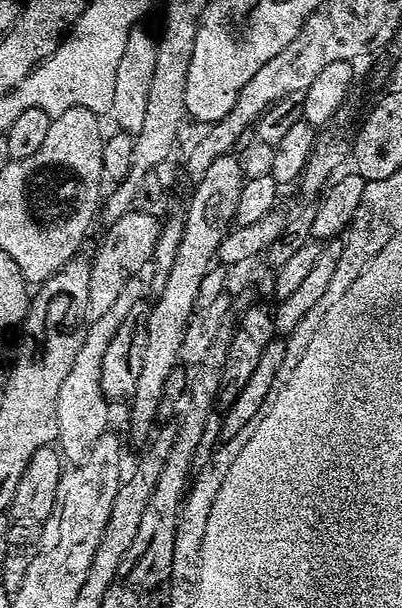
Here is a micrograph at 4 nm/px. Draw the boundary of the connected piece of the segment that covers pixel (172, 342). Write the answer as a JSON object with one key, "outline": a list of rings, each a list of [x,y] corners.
{"outline":[[[224,155],[213,159],[213,163],[209,163],[209,171],[205,171],[205,175],[194,182],[195,190],[191,193],[191,202],[183,217],[183,234],[181,243],[177,243],[177,255],[173,255],[173,267],[169,267],[162,278],[163,290],[147,314],[145,359],[141,363],[141,375],[137,378],[137,391],[133,391],[129,398],[131,437],[135,441],[143,443],[152,436],[151,427],[159,417],[163,384],[169,371],[180,364],[181,339],[185,339],[185,327],[196,310],[197,287],[201,287],[201,279],[205,279],[213,267],[221,239],[225,239],[227,230],[232,228],[244,180],[243,164],[238,156]]]}

